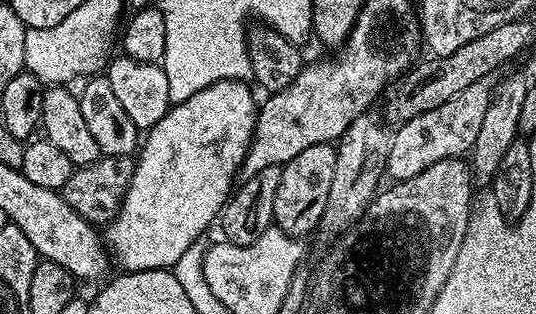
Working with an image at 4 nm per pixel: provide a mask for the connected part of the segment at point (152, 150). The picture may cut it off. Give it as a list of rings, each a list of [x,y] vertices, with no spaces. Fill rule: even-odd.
[[[234,78],[233,80],[221,80],[220,82],[209,84],[209,88],[203,88],[201,92],[195,92],[189,100],[174,103],[171,109],[167,111],[167,114],[161,116],[161,120],[157,120],[157,124],[151,130],[146,131],[145,137],[138,147],[137,157],[134,159],[135,171],[133,172],[128,190],[124,194],[119,213],[105,226],[105,245],[109,251],[110,257],[114,259],[114,261],[116,258],[116,260],[123,265],[120,267],[122,267],[124,271],[165,270],[174,268],[177,264],[177,260],[181,260],[181,255],[185,253],[185,248],[189,248],[193,243],[200,241],[200,239],[204,237],[203,233],[210,228],[211,221],[213,221],[214,218],[216,221],[216,219],[222,215],[223,208],[227,204],[227,199],[230,198],[233,193],[233,187],[237,182],[237,175],[240,173],[245,156],[249,152],[249,144],[251,143],[253,132],[255,131],[257,98],[255,102],[255,98],[251,95],[251,90],[247,85],[248,83],[246,81],[238,78]]]

